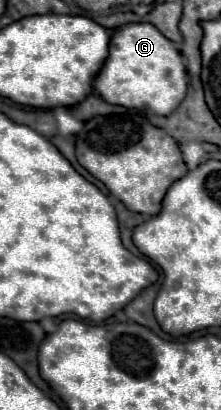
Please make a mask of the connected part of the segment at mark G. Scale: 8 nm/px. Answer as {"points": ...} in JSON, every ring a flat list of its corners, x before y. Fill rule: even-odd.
{"points":[[131,22,113,30,109,42,109,56,103,68,95,74,93,86,109,104,125,108,151,110,155,114,171,114,187,92,187,74,181,56,171,40,167,40,153,24]]}

